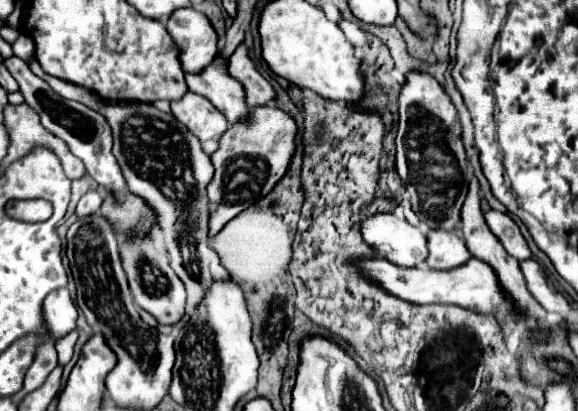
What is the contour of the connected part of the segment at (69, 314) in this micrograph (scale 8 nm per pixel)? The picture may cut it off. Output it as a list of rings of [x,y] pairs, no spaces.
[[[67,288],[55,290],[45,298],[45,322],[55,338],[65,336],[67,332],[75,330],[77,320],[77,308],[69,296]]]

